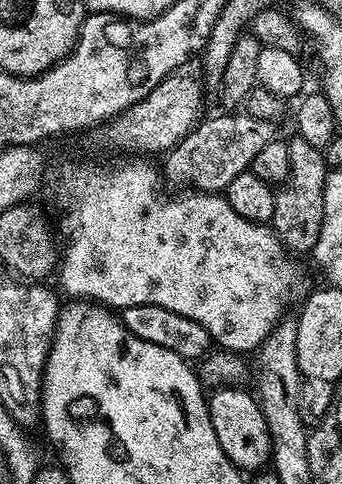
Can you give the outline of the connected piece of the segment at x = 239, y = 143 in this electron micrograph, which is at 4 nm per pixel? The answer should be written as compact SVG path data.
M245 114L239 116L214 116L211 120L203 119L201 123L193 128L187 136L175 148L169 149L166 156L166 176L174 184L183 184L183 189L197 190L202 194L225 193L228 182L236 178L236 174L249 169L252 158L256 158L261 148L268 146L268 142L275 139L275 125L269 120L257 120Z

